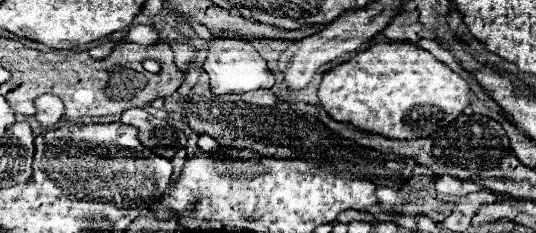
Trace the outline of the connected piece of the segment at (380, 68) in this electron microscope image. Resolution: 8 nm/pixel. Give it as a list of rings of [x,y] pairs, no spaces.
[[[379,42],[363,52],[357,52],[349,62],[327,70],[317,96],[323,110],[337,122],[347,122],[359,130],[381,134],[393,140],[415,140],[443,130],[465,110],[469,104],[469,84],[443,62],[439,62],[431,52],[413,42]]]

